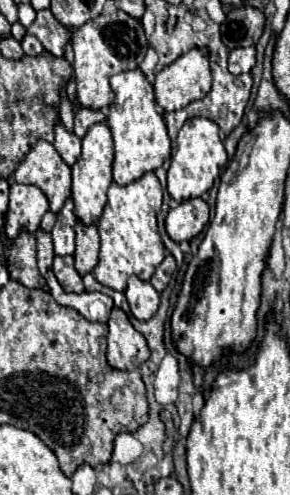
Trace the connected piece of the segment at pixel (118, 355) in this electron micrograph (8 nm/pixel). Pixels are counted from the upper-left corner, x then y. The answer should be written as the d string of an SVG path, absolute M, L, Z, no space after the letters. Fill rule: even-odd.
M118 307L112 309L108 327L108 363L122 371L138 369L150 357L150 349L142 333L132 327L128 315Z

